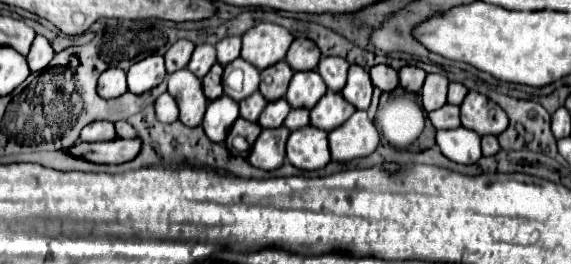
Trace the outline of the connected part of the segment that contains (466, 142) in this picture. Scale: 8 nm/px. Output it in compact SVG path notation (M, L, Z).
M456 127L456 129L440 129L436 133L436 143L442 153L456 163L476 163L482 157L480 151L480 135L476 131Z

